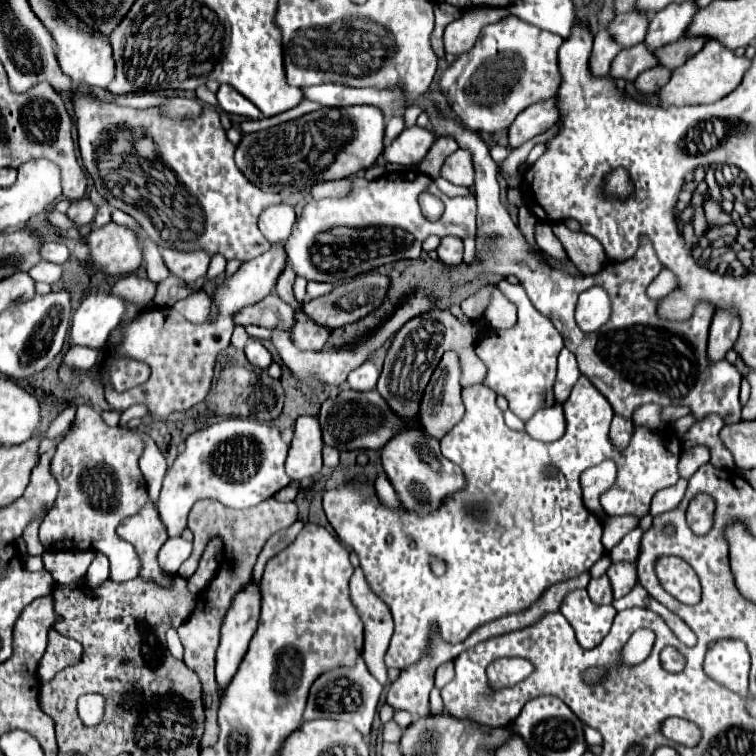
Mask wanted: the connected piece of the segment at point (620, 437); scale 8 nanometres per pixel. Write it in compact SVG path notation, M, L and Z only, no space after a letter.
M615 415L613 423L611 423L611 433L609 433L611 441L617 443L619 447L627 447L631 433L633 433L633 423L621 415Z

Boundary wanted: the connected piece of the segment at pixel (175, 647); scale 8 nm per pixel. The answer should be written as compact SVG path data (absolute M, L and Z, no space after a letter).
M169 629L169 631L167 631L167 647L169 647L169 651L171 651L171 655L173 655L175 659L183 659L183 645L181 645L175 629Z

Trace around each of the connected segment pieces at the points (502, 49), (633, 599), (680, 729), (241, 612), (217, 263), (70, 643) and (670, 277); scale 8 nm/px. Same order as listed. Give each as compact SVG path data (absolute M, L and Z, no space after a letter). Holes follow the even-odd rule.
M509 15L507 19L485 27L475 49L461 53L443 71L439 91L467 129L489 133L509 129L525 107L549 99L559 91L561 45L563 39L559 39L559 35Z
M635 585L635 591L631 591L627 595L627 601L619 601L619 609L623 611L625 607L651 607L651 597L647 595L647 591L641 585Z
M670 717L666 719L661 726L661 732L671 741L685 745L685 747L695 747L699 743L699 739L695 739L697 727L683 718ZM683 733L687 733L687 737Z
M247 585L243 591L239 591L239 595L235 595L231 609L227 611L227 617L223 621L221 627L221 645L217 649L217 683L219 689L223 691L223 687L227 687L227 683L231 683L231 679L235 677L235 671L239 669L239 663L243 661L243 655L247 653L249 641L257 629L257 621L259 621L259 603L261 603L261 595L259 595L259 587L255 585Z
M213 255L211 257L211 265L209 265L209 275L207 275L207 279L215 279L215 277L219 277L223 271L225 271L225 259L221 257L221 255Z
M51 629L47 651L45 651L45 655L39 663L41 683L49 683L65 667L79 663L81 655L83 655L83 645L79 641L63 637L63 635L59 635L57 631Z
M663 269L663 271L653 279L653 283L647 287L647 291L649 291L649 297L665 297L665 295L671 293L675 287L677 287L675 273L669 271L669 269Z

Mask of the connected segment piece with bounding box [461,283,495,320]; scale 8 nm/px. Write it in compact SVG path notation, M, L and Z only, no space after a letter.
M493 283L481 288L476 294L461 303L463 313L471 320L476 320L485 313L490 301L491 292L495 289Z

